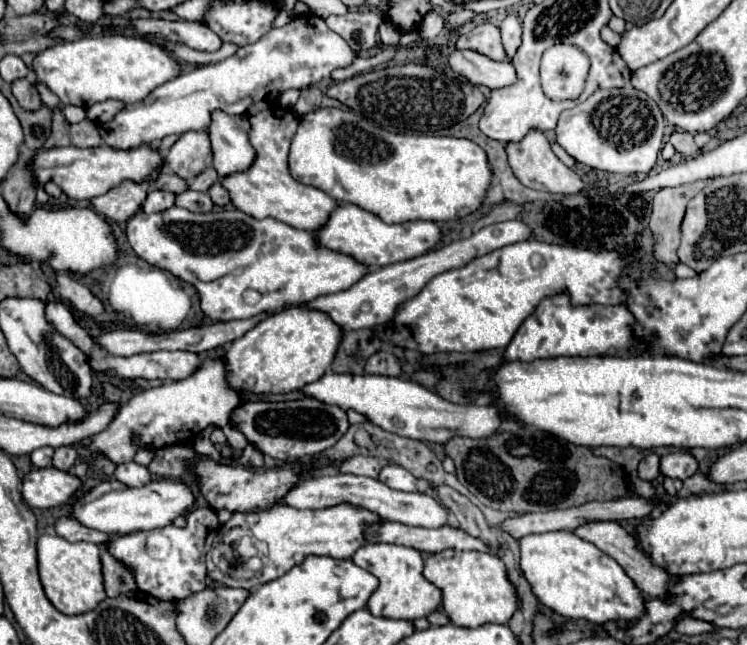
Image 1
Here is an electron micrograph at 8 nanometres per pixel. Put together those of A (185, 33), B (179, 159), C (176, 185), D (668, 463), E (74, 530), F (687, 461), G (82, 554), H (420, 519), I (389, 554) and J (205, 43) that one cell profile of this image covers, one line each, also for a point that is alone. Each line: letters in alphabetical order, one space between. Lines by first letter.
A J
B
C
D F
E
G
H
I

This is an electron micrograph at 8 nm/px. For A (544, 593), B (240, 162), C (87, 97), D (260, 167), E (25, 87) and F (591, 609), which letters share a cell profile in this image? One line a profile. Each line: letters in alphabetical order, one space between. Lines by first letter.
A F
B
C
D
E

